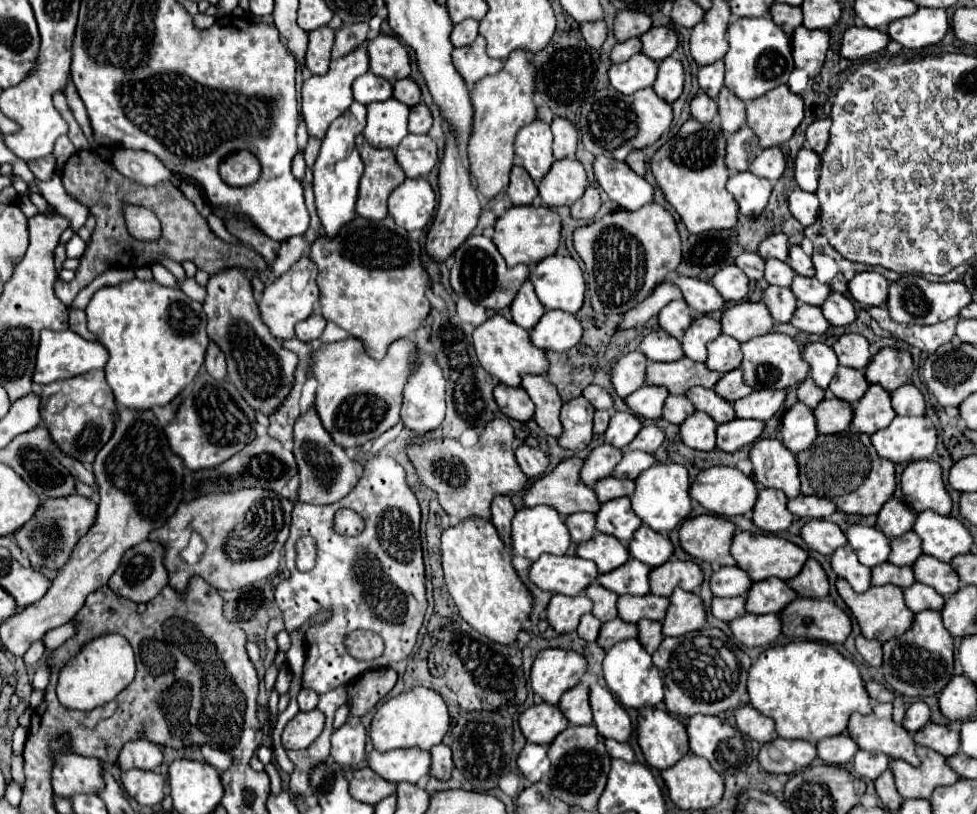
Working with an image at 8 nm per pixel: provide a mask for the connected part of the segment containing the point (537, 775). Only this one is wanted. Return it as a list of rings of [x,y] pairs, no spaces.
[[[528,742],[528,744],[524,746],[524,750],[520,752],[516,764],[518,764],[520,772],[524,774],[524,778],[526,778],[528,782],[538,782],[538,780],[546,778],[546,774],[548,774],[548,770],[550,770],[548,746]]]

